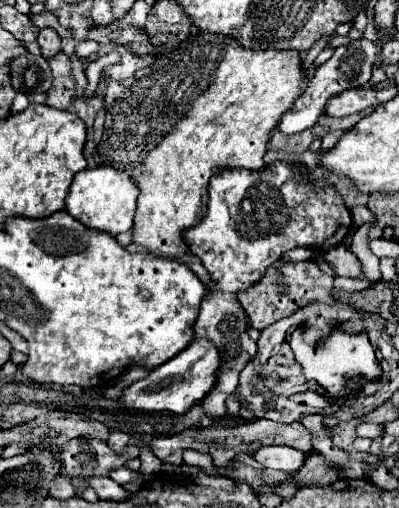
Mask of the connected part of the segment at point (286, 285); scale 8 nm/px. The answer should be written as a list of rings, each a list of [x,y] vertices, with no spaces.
[[[311,259],[301,261],[295,265],[283,265],[283,267],[269,267],[265,277],[261,277],[257,283],[253,283],[249,289],[239,291],[239,303],[249,315],[251,327],[263,331],[275,321],[293,315],[297,309],[309,305],[309,303],[325,303],[333,305],[335,297],[331,295],[333,291],[333,277],[323,273]]]

